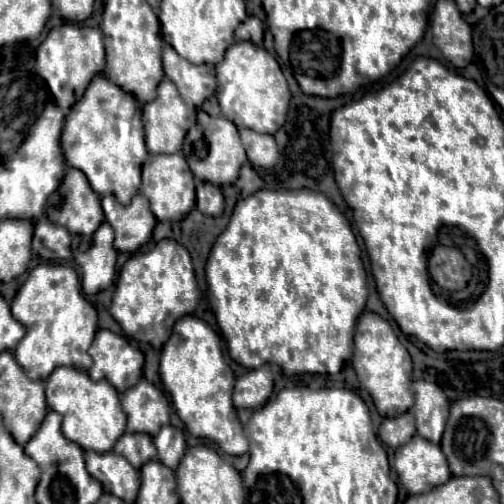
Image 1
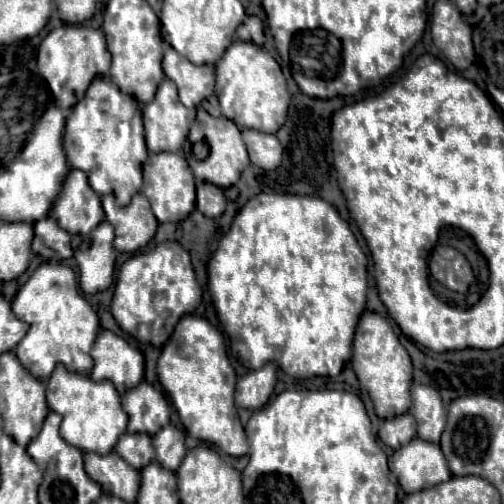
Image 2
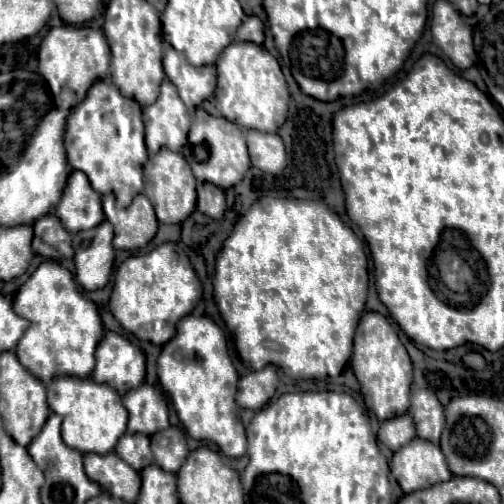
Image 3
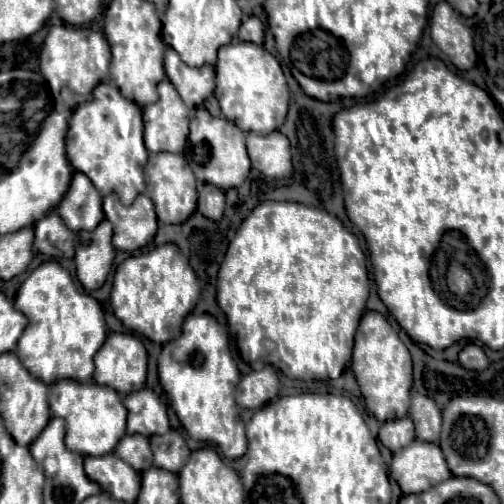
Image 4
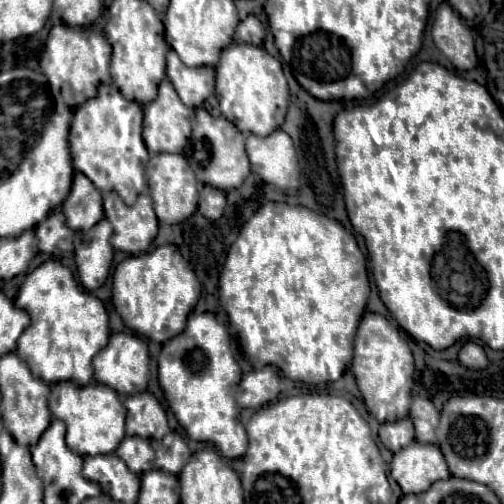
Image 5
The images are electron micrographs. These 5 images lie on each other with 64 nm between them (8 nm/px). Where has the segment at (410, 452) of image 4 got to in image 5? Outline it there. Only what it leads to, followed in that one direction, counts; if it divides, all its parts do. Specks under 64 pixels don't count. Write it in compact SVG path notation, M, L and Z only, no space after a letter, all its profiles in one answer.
M416 440L394 454L390 474L404 494L426 492L436 480L450 478L440 448L436 444L420 444Z

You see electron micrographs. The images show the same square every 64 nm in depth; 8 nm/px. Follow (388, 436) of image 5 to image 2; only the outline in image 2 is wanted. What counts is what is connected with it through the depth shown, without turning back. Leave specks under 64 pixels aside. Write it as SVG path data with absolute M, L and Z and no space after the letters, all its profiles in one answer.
M408 412L396 418L384 420L378 430L378 438L394 450L408 444L408 440L412 440L414 436L416 436L416 422L414 422L414 416Z

